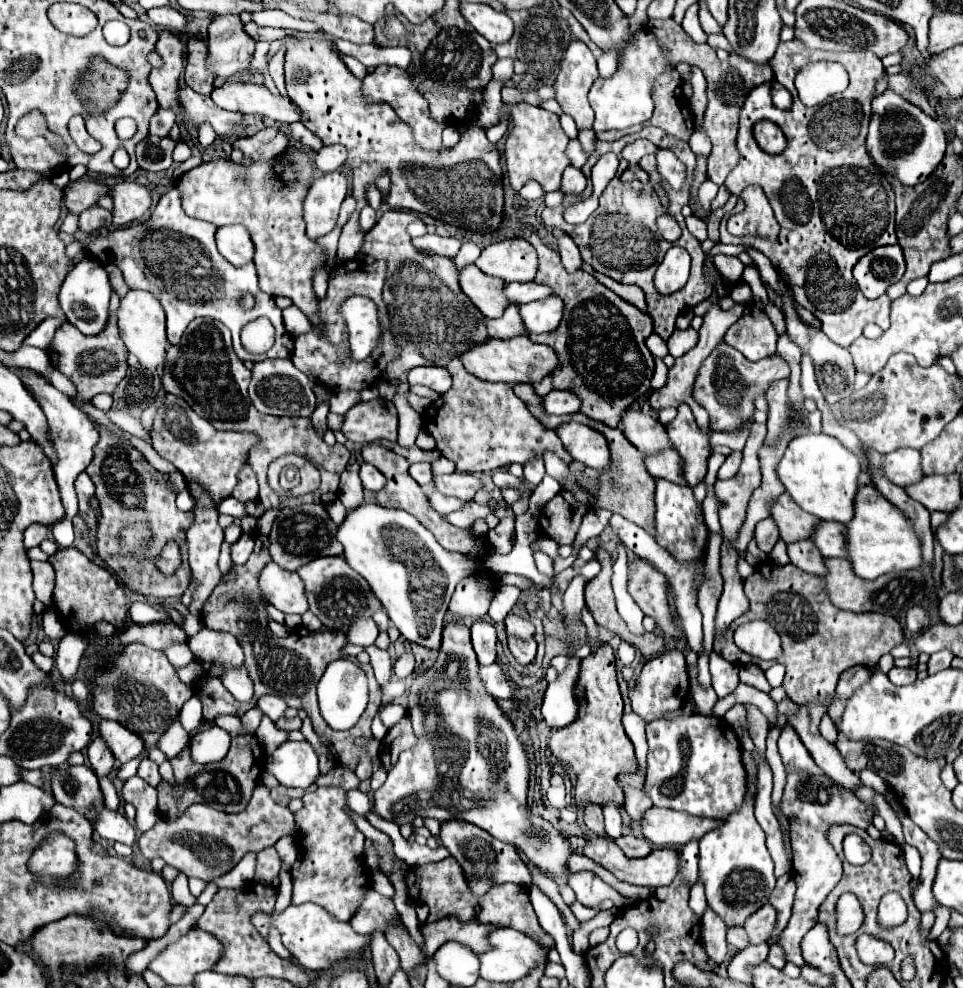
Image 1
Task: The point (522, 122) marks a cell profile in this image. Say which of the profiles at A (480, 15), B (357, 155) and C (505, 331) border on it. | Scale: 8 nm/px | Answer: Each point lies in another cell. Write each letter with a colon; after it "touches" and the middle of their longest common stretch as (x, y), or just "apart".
A: apart
B: touches (503, 163)
C: apart

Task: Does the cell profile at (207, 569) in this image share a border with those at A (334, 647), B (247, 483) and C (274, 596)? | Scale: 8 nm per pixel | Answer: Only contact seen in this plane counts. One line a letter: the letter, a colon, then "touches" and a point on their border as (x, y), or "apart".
A: touches (211, 592)
B: touches (237, 479)
C: apart

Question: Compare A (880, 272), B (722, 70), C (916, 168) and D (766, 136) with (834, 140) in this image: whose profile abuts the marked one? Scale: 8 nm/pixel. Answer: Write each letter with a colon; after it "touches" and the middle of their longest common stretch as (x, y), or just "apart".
A: touches (855, 278)
B: touches (736, 137)
C: touches (866, 142)
D: touches (759, 144)

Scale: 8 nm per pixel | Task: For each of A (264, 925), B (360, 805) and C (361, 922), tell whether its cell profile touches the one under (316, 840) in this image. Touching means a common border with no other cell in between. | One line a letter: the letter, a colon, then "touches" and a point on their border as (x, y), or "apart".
A: touches (321, 907)
B: touches (345, 799)
C: touches (359, 904)

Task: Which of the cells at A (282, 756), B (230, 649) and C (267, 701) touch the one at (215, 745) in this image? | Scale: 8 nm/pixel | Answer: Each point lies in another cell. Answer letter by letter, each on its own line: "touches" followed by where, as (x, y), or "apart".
A: apart
B: apart
C: apart

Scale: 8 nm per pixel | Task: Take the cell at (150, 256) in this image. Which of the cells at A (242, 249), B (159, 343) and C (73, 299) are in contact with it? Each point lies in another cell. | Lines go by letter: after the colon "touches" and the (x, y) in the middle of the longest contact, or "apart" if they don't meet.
A: touches (223, 255)
B: touches (166, 324)
C: touches (95, 258)

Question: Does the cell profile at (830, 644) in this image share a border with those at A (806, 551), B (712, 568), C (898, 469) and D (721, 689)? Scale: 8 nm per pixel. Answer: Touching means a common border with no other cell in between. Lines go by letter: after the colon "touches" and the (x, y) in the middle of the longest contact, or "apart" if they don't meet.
A: touches (806, 571)
B: touches (713, 641)
C: apart
D: touches (725, 658)

